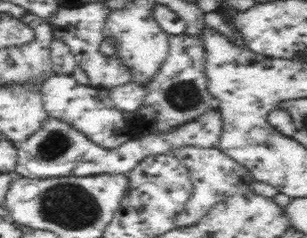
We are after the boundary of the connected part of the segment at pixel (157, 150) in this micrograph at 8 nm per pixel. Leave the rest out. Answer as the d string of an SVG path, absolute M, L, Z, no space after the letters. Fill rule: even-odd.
M215 107L199 117L168 132L148 132L139 139L127 140L116 148L107 149L91 141L72 125L54 117L47 117L27 141L17 145L17 175L31 179L87 177L101 174L127 174L145 157L167 154L179 147L197 146L216 150L222 130L222 117Z

